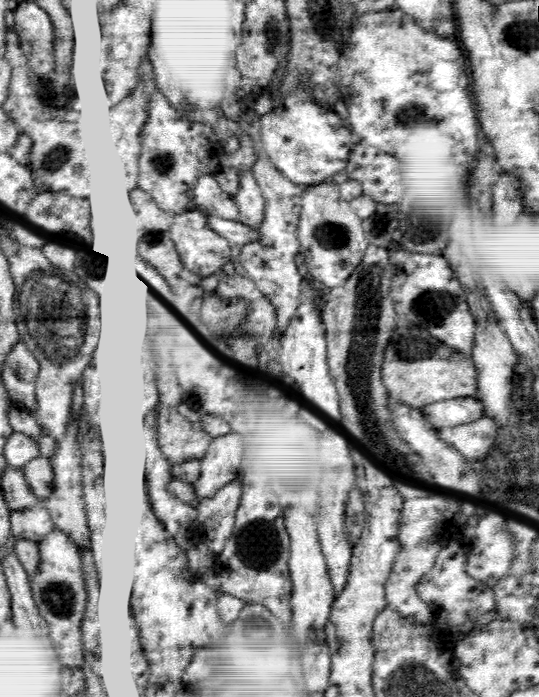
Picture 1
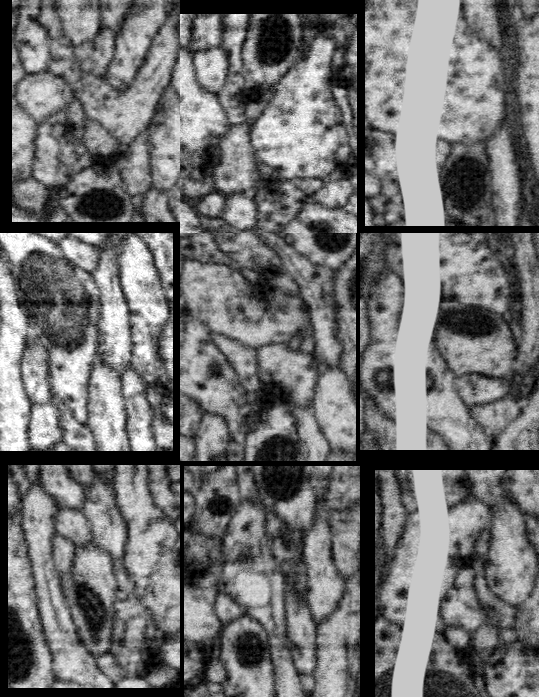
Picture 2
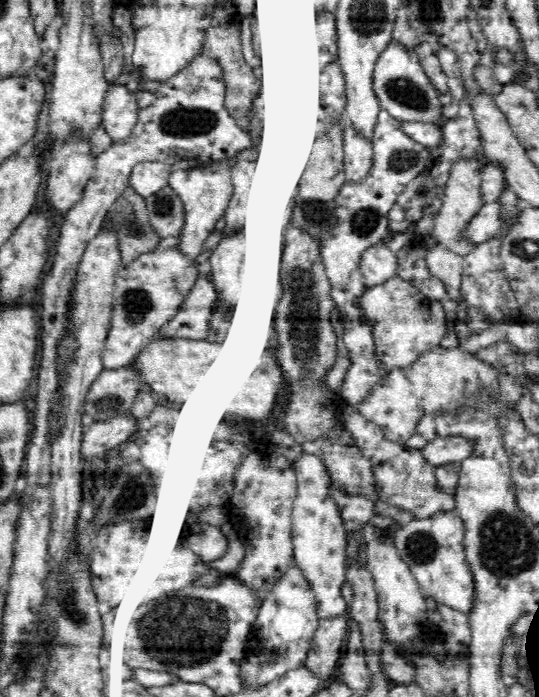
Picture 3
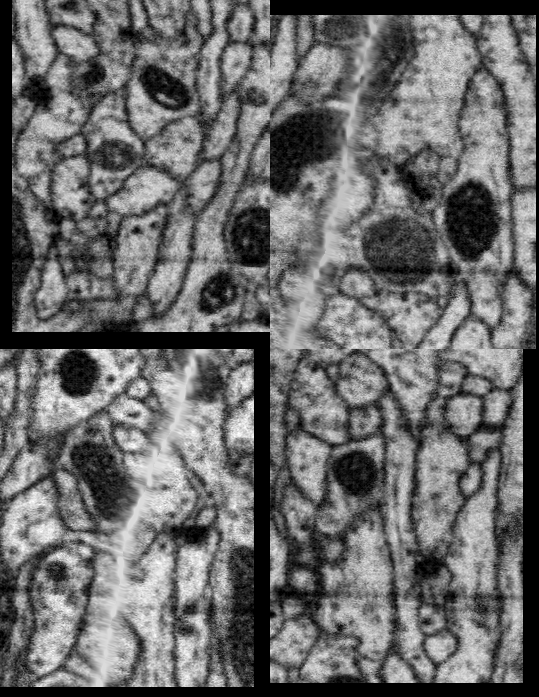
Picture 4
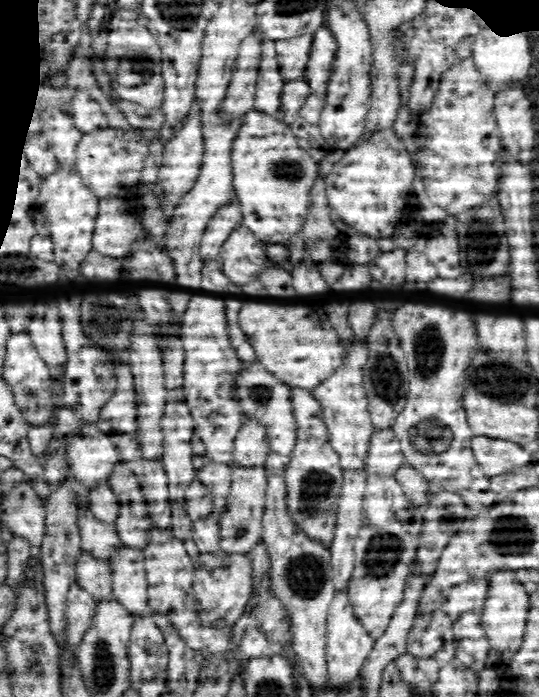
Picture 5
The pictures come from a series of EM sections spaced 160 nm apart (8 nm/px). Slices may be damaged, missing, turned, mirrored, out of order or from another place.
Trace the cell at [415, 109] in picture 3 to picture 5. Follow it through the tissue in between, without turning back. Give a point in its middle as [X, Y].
[293, 55]

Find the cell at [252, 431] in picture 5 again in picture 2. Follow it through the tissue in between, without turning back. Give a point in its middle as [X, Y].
[214, 436]

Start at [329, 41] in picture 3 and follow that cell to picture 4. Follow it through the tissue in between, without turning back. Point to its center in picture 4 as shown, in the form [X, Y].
[241, 384]

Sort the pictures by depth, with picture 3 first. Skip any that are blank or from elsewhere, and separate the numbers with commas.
3, 4, 1, 2, 5

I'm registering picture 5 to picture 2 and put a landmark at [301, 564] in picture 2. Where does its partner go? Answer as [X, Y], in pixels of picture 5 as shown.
[323, 603]

